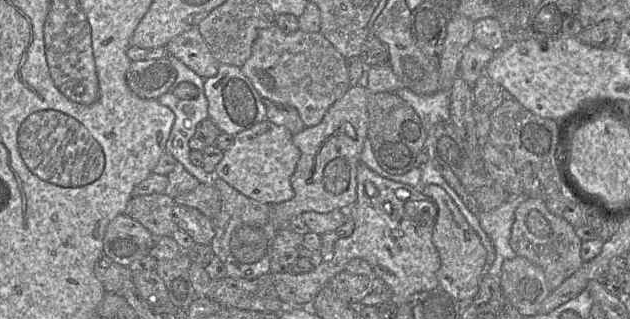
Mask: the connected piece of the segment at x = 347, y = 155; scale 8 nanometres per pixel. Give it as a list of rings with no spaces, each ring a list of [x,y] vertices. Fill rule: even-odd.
[[[355,85],[338,99],[327,111],[323,120],[316,126],[305,127],[293,134],[292,141],[300,151],[300,158],[291,177],[294,196],[288,201],[270,205],[270,221],[277,231],[288,228],[289,222],[304,212],[328,213],[333,210],[347,210],[357,199],[357,168],[361,162],[364,142],[368,138],[367,88]]]

